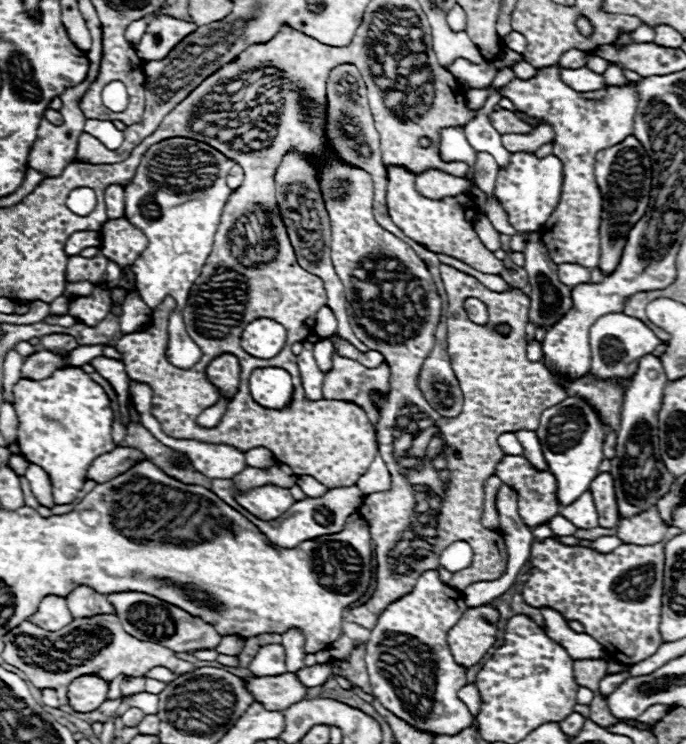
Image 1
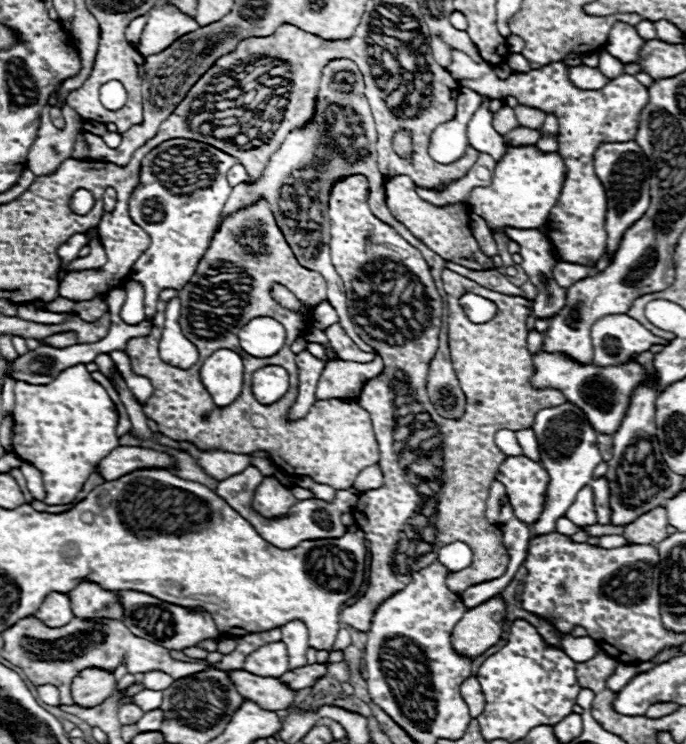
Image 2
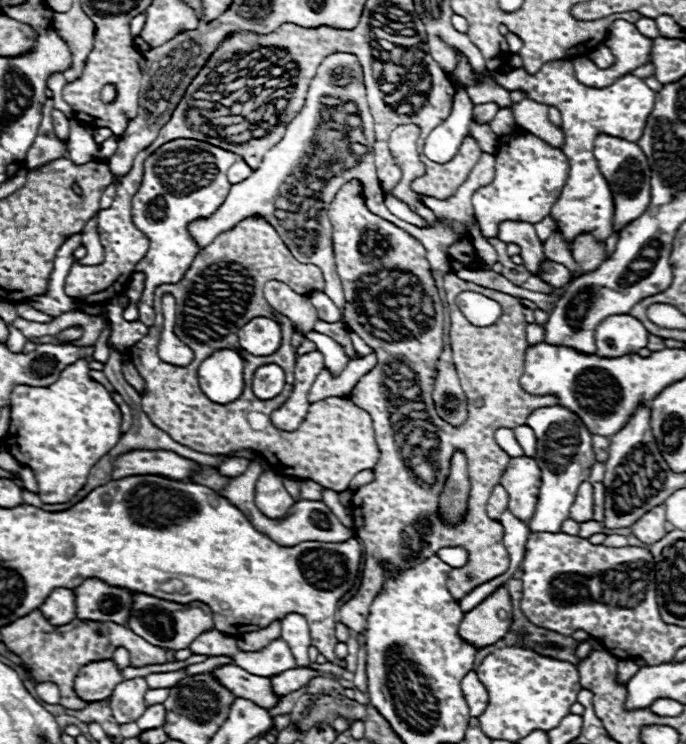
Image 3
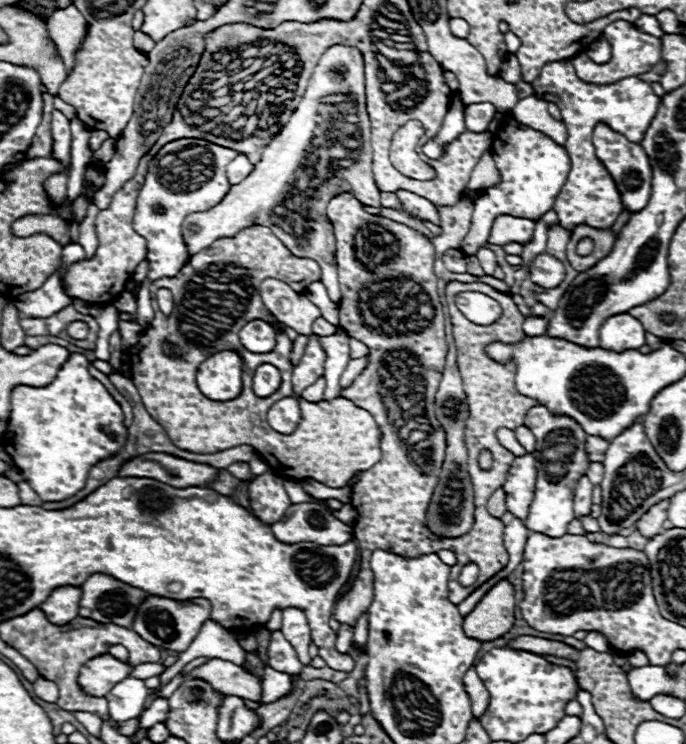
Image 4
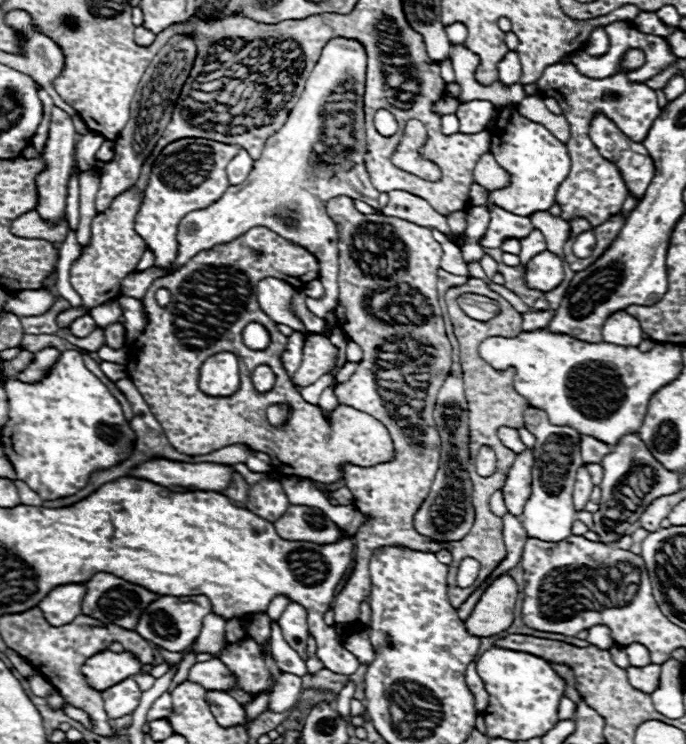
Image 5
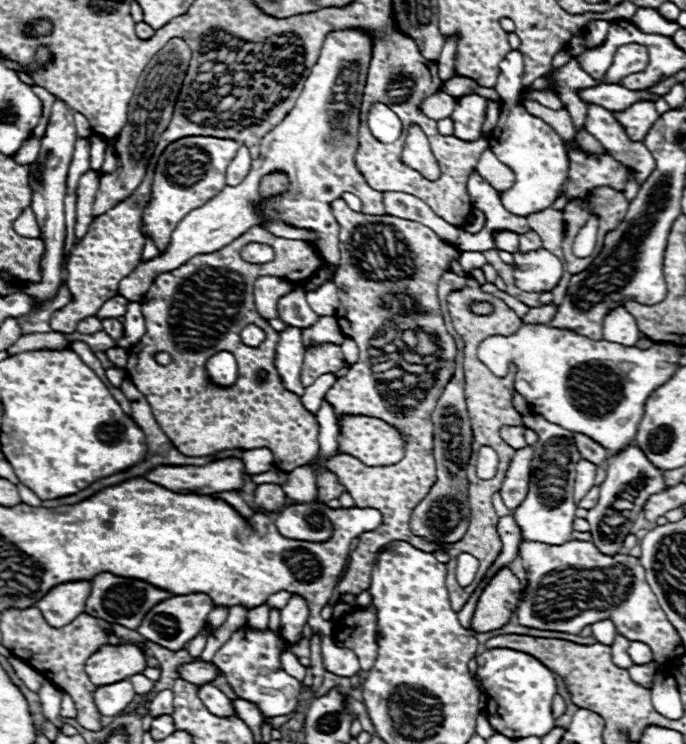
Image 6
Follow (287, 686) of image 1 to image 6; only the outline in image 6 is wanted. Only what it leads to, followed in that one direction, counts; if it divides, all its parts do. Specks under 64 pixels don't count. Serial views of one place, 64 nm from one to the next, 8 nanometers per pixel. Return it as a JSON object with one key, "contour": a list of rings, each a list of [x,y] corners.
{"contour":[[[186,662],[178,668],[178,676],[192,684],[206,684],[218,676],[218,668],[212,662]]]}

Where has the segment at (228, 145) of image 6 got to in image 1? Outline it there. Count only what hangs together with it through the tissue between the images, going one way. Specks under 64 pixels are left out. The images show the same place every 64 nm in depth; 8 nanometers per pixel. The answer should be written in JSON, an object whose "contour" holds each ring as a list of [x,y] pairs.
{"contour":[[[168,138],[154,144],[142,158],[132,184],[124,190],[126,218],[148,236],[148,248],[132,266],[142,300],[154,310],[164,296],[186,304],[190,286],[200,276],[212,250],[222,208],[232,194],[226,176],[234,160],[216,148],[190,140]]]}

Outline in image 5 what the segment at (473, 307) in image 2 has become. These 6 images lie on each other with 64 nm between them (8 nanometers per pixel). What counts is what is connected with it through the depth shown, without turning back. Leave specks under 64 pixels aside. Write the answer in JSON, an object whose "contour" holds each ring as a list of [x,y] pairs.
{"contour":[[[464,294],[460,298],[460,308],[476,320],[490,320],[500,311],[495,300],[485,296],[476,296],[476,294]]]}

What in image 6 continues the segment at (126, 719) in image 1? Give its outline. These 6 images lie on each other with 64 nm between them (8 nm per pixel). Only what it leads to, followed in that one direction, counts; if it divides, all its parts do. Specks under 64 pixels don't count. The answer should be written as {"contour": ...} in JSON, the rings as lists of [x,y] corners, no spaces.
{"contour":[[[130,680],[96,686],[96,692],[94,692],[96,708],[98,708],[98,712],[102,712],[102,716],[116,716],[116,714],[124,712],[124,708],[132,702],[134,694],[136,692],[134,692]]]}

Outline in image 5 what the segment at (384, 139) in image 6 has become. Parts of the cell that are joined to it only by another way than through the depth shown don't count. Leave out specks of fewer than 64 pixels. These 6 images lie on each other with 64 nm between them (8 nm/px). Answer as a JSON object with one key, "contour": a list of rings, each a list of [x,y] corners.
{"contour":[[[378,110],[374,114],[374,126],[382,136],[392,136],[398,130],[398,122],[388,110]]]}

